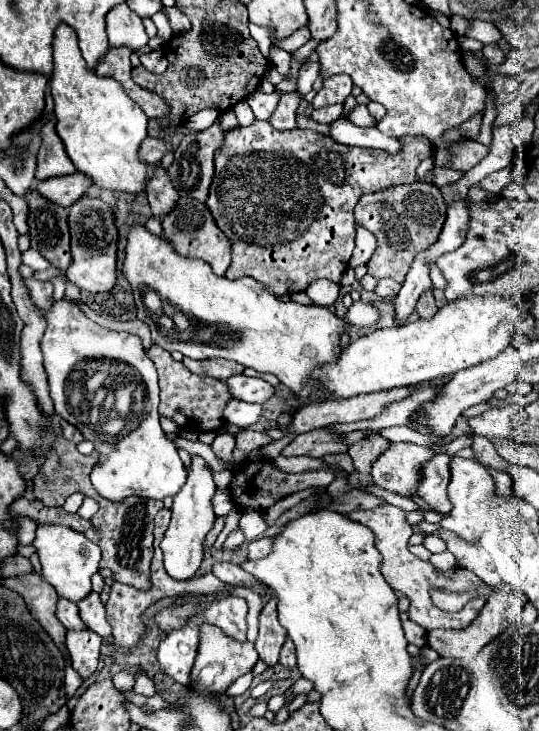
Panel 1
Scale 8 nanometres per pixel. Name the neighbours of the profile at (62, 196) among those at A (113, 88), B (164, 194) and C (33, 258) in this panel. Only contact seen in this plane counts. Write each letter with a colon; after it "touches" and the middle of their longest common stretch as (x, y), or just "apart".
A: touches (86, 176)
B: apart
C: apart

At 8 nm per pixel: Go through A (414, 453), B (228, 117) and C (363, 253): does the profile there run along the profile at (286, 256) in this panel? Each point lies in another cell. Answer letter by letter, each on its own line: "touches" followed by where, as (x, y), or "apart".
A: apart
B: touches (232, 129)
C: touches (354, 245)

